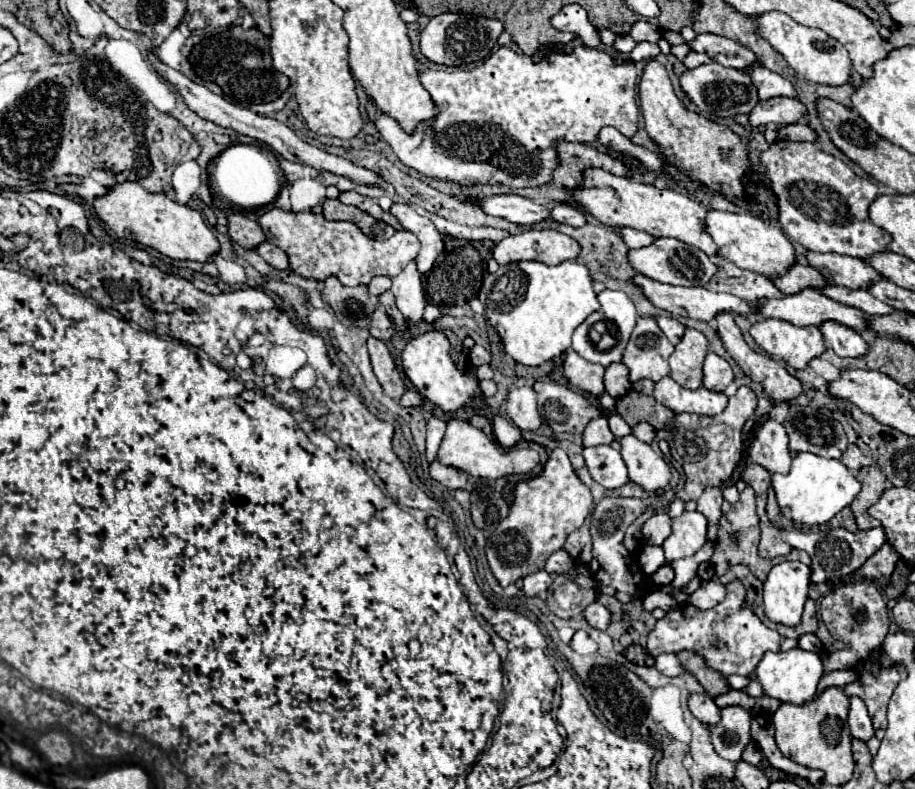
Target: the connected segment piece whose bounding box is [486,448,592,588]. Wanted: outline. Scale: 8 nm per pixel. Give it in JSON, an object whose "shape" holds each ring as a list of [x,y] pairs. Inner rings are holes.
{"shape":[[[561,448],[549,453],[544,471],[532,478],[528,484],[530,486],[516,486],[512,510],[492,534],[488,544],[490,550],[486,550],[488,564],[502,588],[536,570],[542,570],[548,556],[564,546],[566,536],[580,528],[592,510],[592,494],[580,482],[566,452]],[[536,480],[550,486],[536,486]]]}

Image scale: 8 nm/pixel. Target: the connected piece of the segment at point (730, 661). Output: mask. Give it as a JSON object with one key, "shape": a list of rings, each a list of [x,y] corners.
{"shape":[[[740,580],[726,584],[726,596],[720,604],[710,610],[696,610],[694,606],[678,606],[670,610],[662,620],[656,622],[656,628],[648,634],[648,652],[658,656],[662,652],[682,652],[694,650],[702,654],[710,668],[722,672],[724,676],[738,674],[750,676],[766,652],[780,650],[782,636],[776,630],[770,630],[762,620],[746,606],[746,590]]]}

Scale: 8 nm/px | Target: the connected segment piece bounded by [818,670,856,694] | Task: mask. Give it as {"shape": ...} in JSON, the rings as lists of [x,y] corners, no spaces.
{"shape":[[[834,670],[834,672],[828,672],[828,674],[822,676],[822,680],[818,684],[818,694],[822,694],[830,686],[842,688],[842,686],[850,684],[852,680],[856,680],[856,672],[854,670]]]}

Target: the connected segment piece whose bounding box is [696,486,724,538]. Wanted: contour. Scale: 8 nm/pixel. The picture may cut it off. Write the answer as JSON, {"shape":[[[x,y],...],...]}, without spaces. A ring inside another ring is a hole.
{"shape":[[[710,486],[704,490],[704,494],[700,496],[698,500],[698,512],[702,512],[706,518],[708,518],[708,538],[716,538],[716,524],[722,516],[722,506],[724,498],[722,498],[722,490],[718,486]]]}

